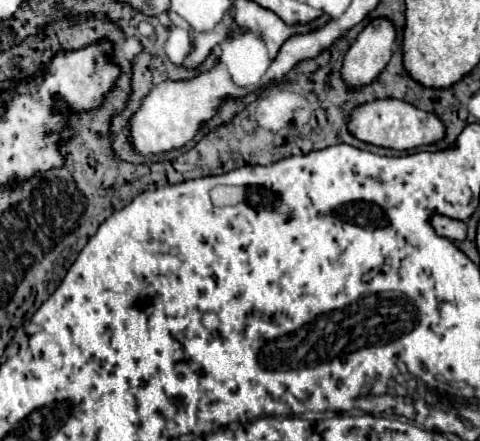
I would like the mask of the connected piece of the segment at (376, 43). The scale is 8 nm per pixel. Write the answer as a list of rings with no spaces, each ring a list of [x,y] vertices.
[[[372,20],[344,56],[340,70],[344,84],[348,84],[352,90],[360,90],[372,84],[372,80],[380,76],[392,58],[394,38],[394,26],[388,20]]]

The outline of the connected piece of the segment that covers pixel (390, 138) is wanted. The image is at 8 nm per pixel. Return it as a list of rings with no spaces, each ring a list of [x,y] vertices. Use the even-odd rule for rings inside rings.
[[[388,98],[388,100],[374,100],[370,104],[354,108],[352,120],[350,120],[350,132],[358,140],[374,144],[374,146],[394,148],[394,150],[410,150],[410,148],[418,148],[418,146],[436,144],[438,140],[442,140],[446,136],[446,126],[434,114],[422,112],[408,102]]]

